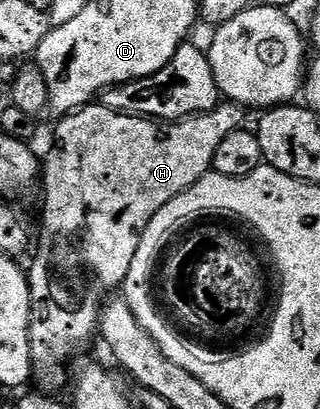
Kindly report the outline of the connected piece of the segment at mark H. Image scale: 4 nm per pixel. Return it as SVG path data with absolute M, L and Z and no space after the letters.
M223 101L221 104L215 108L215 110L209 110L208 112L204 112L203 114L193 114L190 118L181 118L179 122L163 122L159 124L157 121L148 119L148 118L137 118L136 116L132 116L131 114L121 114L120 112L112 112L108 107L103 106L100 102L91 103L88 106L84 106L78 111L73 111L72 113L65 115L59 122L61 122L54 134L54 140L52 142L52 148L47 152L46 158L44 154L44 161L40 166L40 194L42 190L42 194L46 197L46 207L42 210L42 226L46 229L46 234L51 238L54 243L51 244L50 250L46 250L43 254L38 254L34 258L34 263L31 266L28 266L28 277L30 279L30 361L32 363L32 378L36 383L38 381L37 389L42 392L58 392L54 390L58 390L62 386L62 381L66 378L66 365L69 364L70 361L73 360L74 357L77 356L81 350L86 350L90 346L90 341L93 338L96 338L96 335L100 330L100 319L102 316L102 307L104 305L104 299L111 293L109 292L113 286L123 285L126 282L126 277L128 276L128 270L132 268L132 259L136 256L136 248L140 248L140 240L144 236L144 232L146 230L151 229L154 217L157 215L161 215L163 213L164 204L168 204L168 200L172 200L176 196L180 196L180 192L184 192L188 188L192 188L192 184L196 184L199 180L204 177L204 175L211 173L214 157L216 156L216 148L220 148L220 144L224 141L224 136L232 136L232 132L236 132L237 130L243 129L244 123L242 122L246 118L247 111L243 109L241 106L235 106L233 102Z

